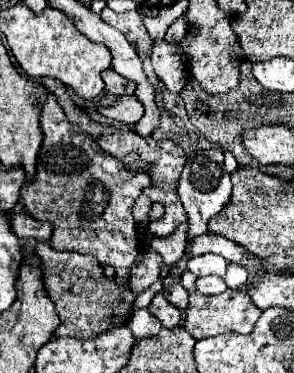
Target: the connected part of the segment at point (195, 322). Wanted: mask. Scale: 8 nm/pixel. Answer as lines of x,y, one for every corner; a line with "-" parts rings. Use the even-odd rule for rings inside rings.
185,271
181,277
181,285
187,289
189,293
189,309
187,309
187,323
185,329
195,337
195,339
205,339
205,337
213,337
213,335
221,335
221,333
229,333
229,331
237,331
237,333
251,333
257,319
261,317
261,309
257,309
257,305
253,305
251,297
247,293
237,293
233,289
227,289
221,295
211,295
205,297
201,293
197,293
193,289
195,285
195,275
191,271

